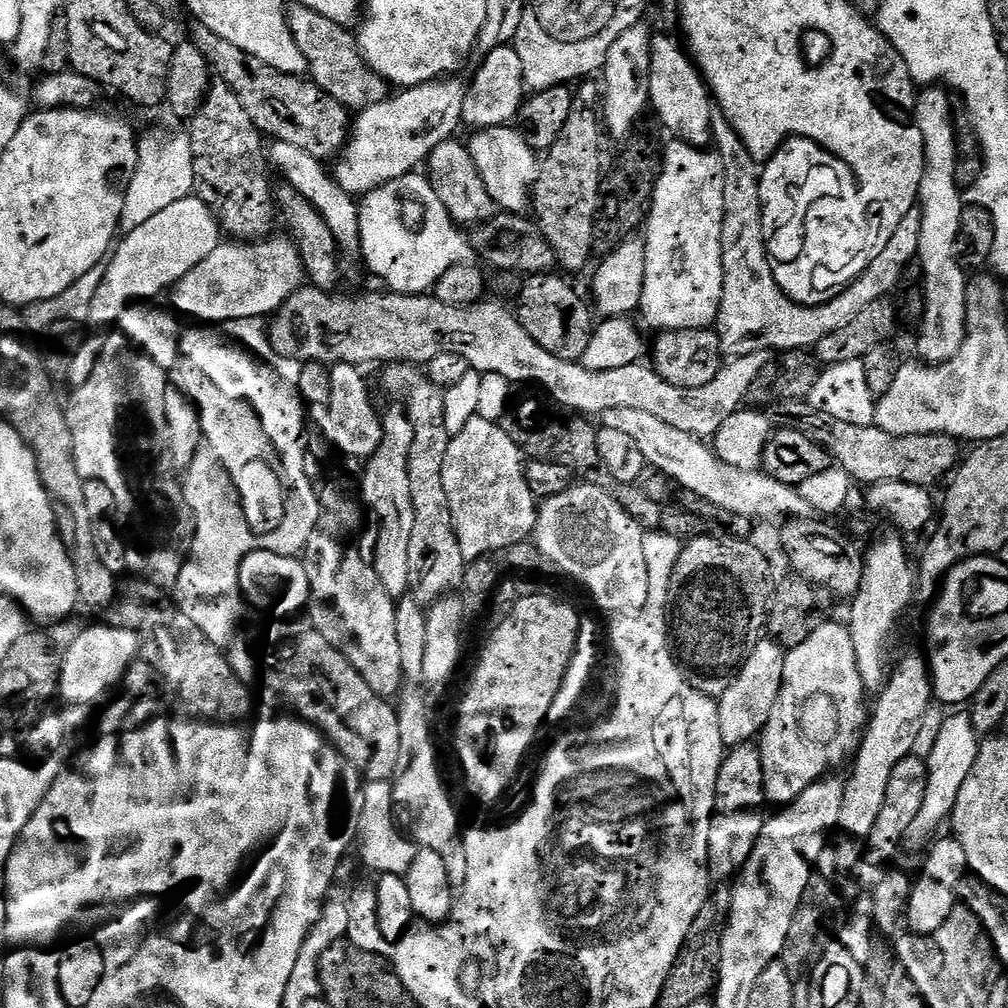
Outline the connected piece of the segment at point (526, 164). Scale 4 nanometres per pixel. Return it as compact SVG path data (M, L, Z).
M512 126L481 128L471 135L472 140L467 141L468 152L474 158L474 166L478 166L478 174L482 174L482 182L486 182L486 190L497 209L527 213L538 175L537 153L524 141L524 135Z

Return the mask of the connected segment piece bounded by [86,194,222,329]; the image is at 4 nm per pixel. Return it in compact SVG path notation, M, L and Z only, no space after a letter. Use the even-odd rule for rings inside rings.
M193 194L166 206L166 210L154 214L138 230L130 230L116 244L117 253L110 262L110 268L103 275L94 300L90 303L90 314L87 323L96 328L107 329L119 321L122 313L137 302L152 302L156 295L165 288L171 289L202 258L218 247L222 242L222 229L216 215ZM124 239L124 241L122 241ZM107 324L112 324L108 325Z

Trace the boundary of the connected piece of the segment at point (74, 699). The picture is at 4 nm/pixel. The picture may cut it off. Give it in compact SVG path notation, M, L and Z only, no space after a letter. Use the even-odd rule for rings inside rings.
M88 628L63 653L60 661L59 699L65 700L65 705L90 704L96 700L103 701L109 695L112 687L119 685L124 679L124 672L137 659L140 651L140 641L133 632L125 628Z

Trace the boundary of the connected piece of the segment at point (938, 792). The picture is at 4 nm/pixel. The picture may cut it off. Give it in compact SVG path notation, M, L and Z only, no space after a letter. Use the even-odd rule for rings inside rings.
M945 715L942 730L935 739L934 748L930 752L928 761L928 781L926 782L926 802L922 802L922 810L918 810L918 818L910 825L908 840L924 840L927 836L935 837L940 823L947 821L954 810L954 802L958 802L958 790L962 790L962 782L974 770L974 762L980 753L982 740L972 724L971 715Z

